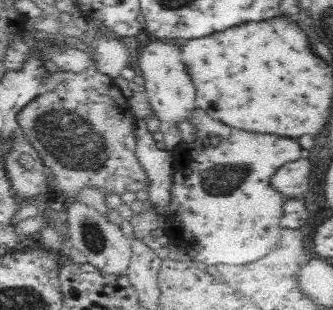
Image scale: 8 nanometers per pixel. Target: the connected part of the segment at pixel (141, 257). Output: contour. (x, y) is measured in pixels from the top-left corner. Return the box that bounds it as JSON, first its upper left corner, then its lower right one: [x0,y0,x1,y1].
[125,244,161,294]

